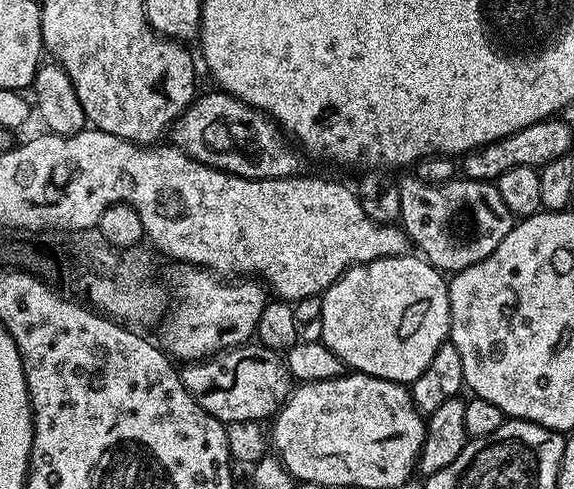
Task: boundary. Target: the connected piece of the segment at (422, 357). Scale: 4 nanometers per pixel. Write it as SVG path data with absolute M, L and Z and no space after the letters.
M411 252L351 266L321 295L323 303L317 319L321 324L322 342L343 361L348 371L390 382L415 382L429 368L429 360L437 356L437 348L444 346L451 332L447 284L448 279L426 258Z

